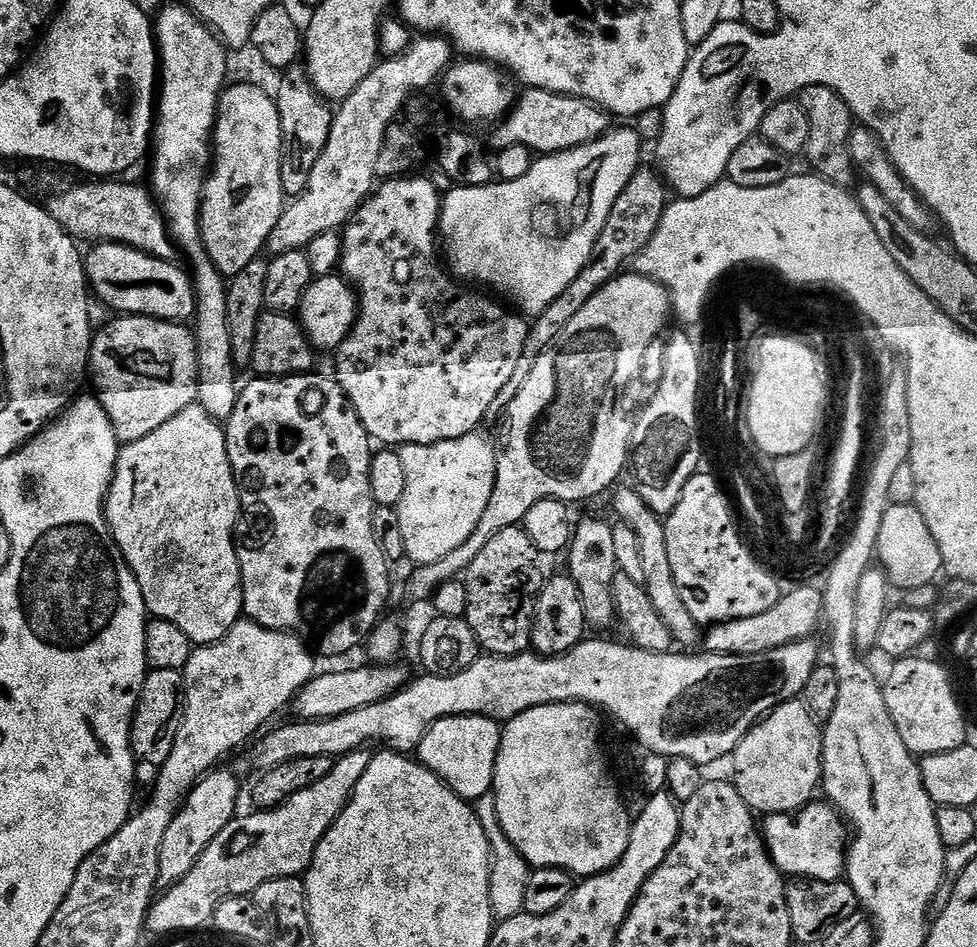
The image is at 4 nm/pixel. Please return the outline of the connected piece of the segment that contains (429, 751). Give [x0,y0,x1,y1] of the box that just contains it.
[418,716,500,802]

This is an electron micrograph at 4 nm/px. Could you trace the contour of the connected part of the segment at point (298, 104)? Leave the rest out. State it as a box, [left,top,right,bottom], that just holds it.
[274,71,334,198]

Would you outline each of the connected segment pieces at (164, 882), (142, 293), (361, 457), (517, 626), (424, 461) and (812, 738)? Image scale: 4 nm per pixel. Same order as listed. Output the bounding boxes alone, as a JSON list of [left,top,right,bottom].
[[157,766,240,889],[85,241,195,323],[224,371,392,656],[462,526,542,656],[396,431,498,565],[730,698,824,814]]

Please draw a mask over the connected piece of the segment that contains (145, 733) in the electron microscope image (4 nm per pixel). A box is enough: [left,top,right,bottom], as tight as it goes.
[132,669,186,766]

